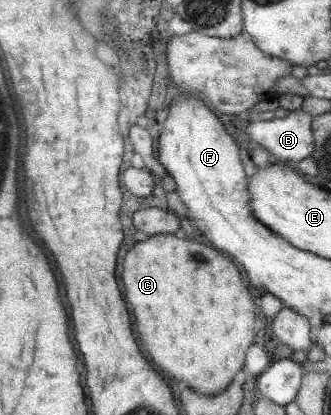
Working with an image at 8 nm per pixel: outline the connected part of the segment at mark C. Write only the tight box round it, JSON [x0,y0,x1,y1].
[123,233,257,396]

